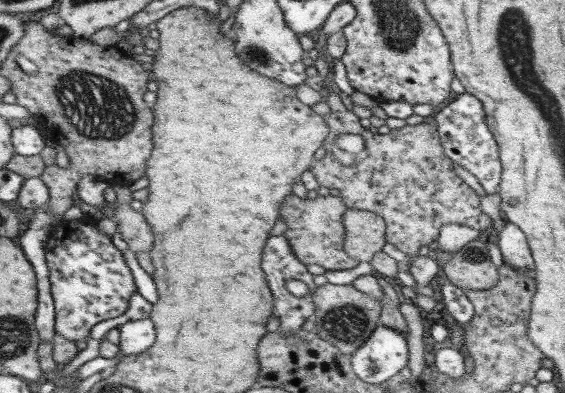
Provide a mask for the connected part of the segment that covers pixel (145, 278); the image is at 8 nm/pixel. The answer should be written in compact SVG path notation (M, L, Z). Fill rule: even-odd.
M120 229L113 233L112 240L115 245L118 245L118 247L123 250L123 254L125 254L127 262L129 262L133 270L135 282L138 285L138 293L153 306L157 304L157 302L159 302L157 283L153 275L140 265L137 254L131 250L127 241L123 238Z

